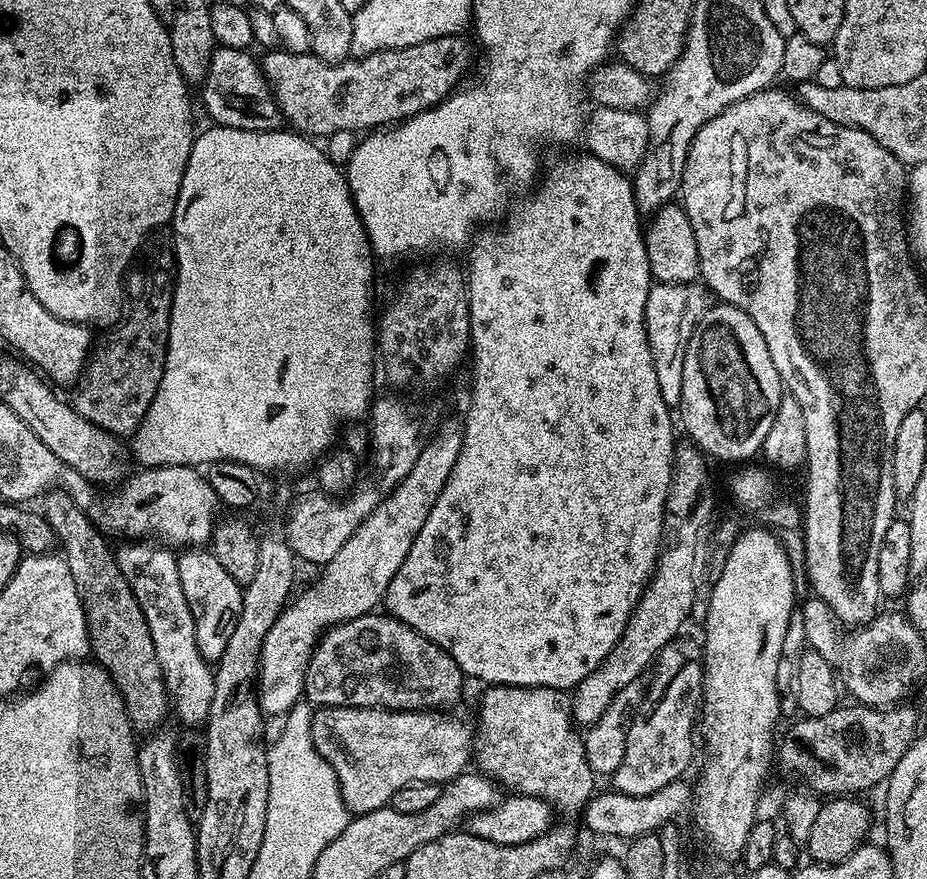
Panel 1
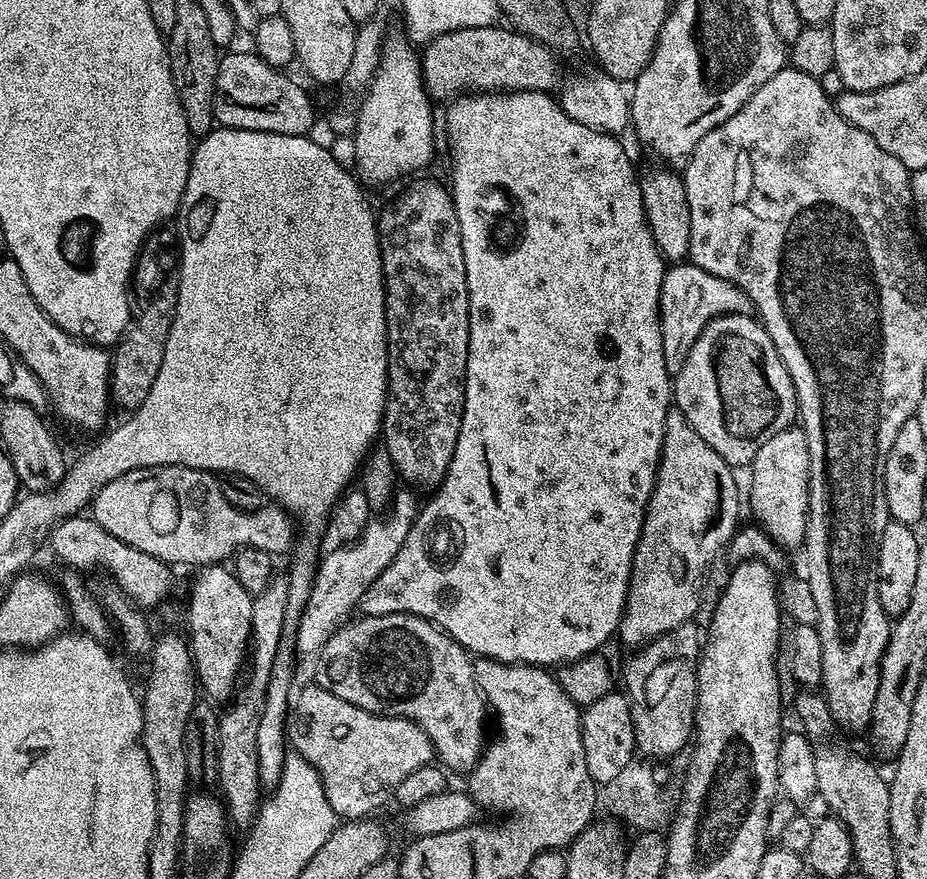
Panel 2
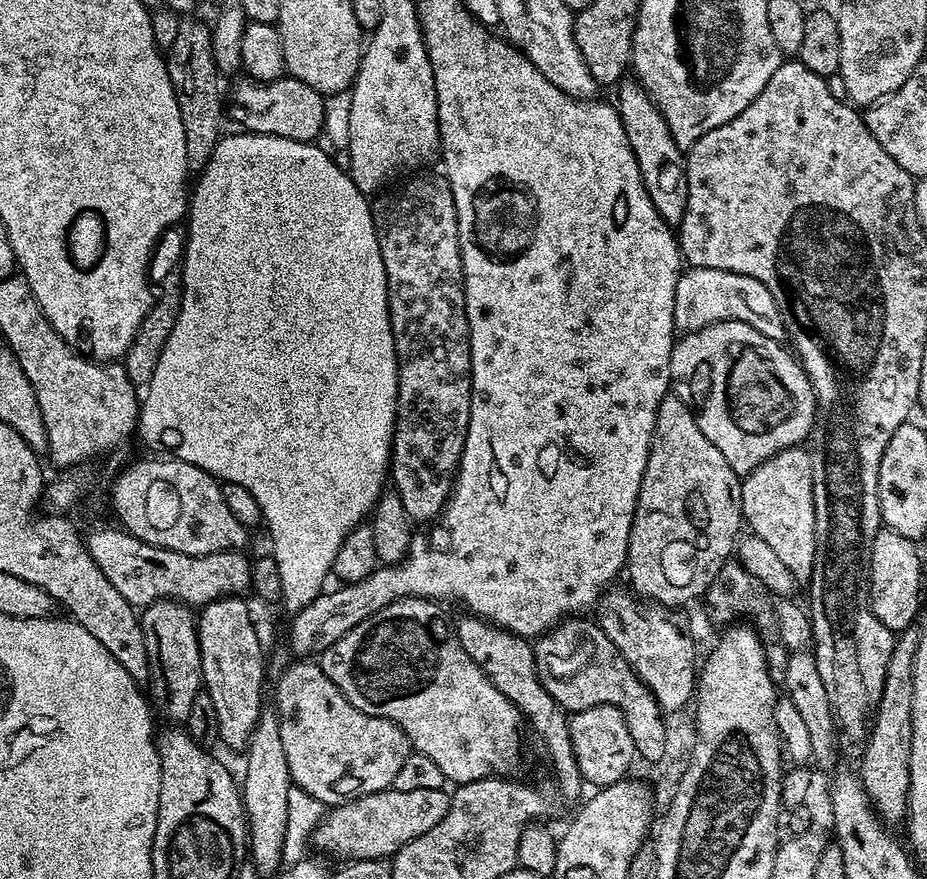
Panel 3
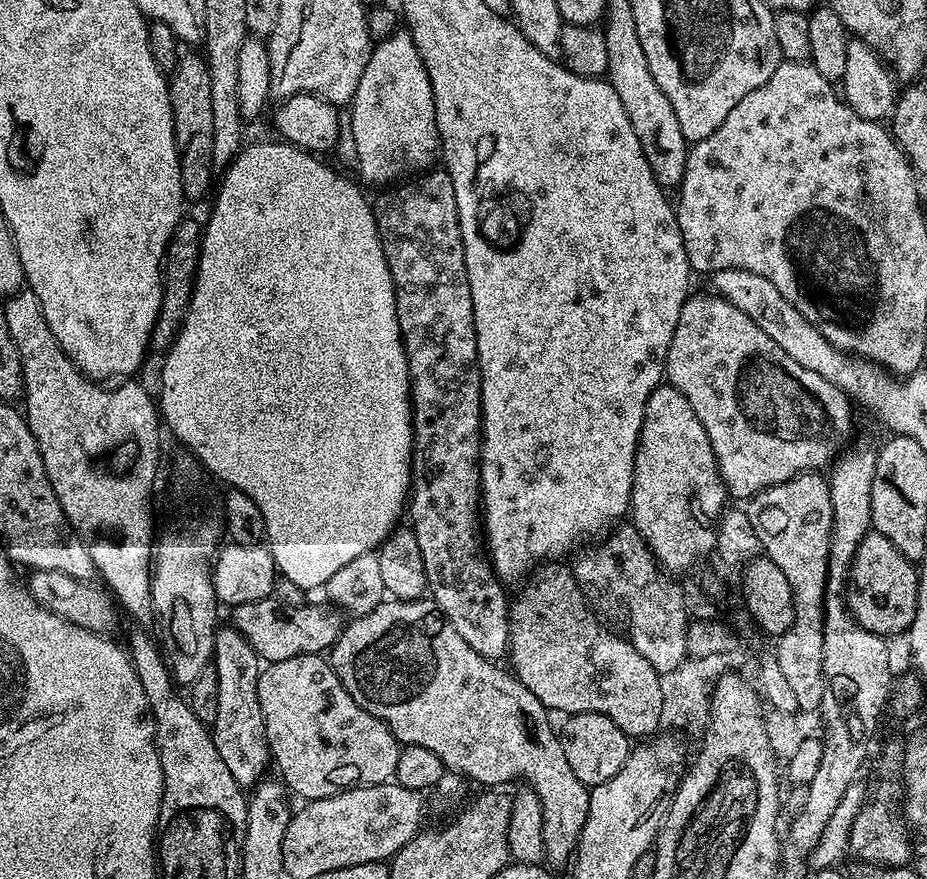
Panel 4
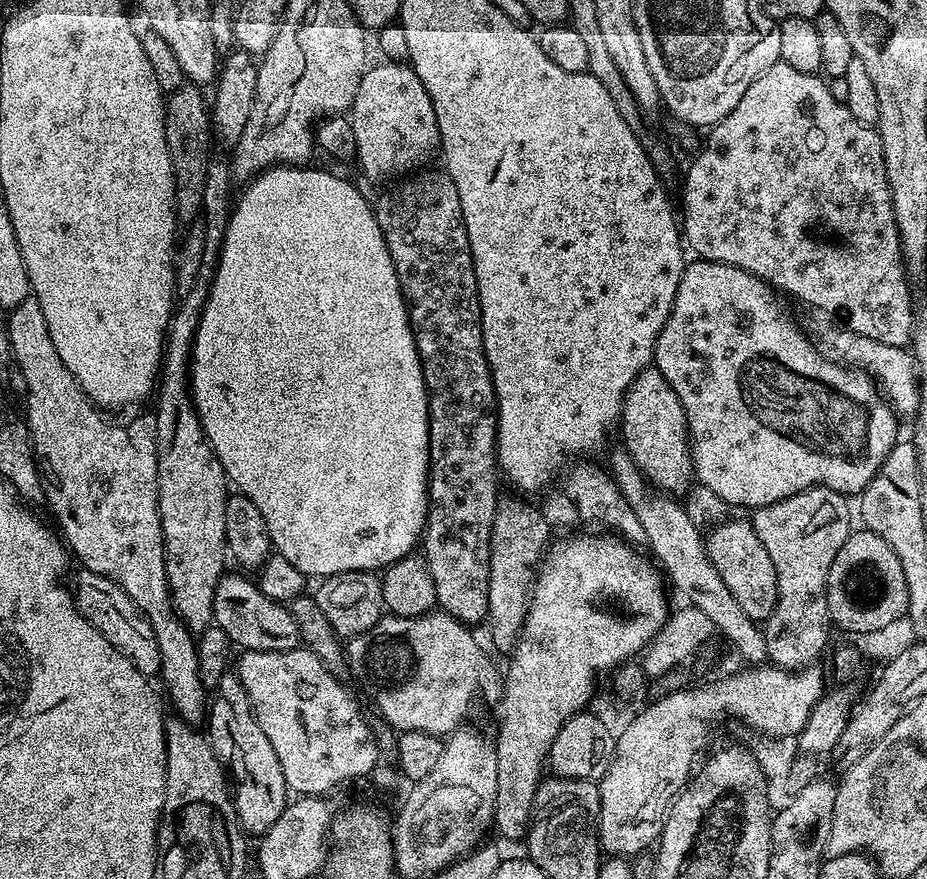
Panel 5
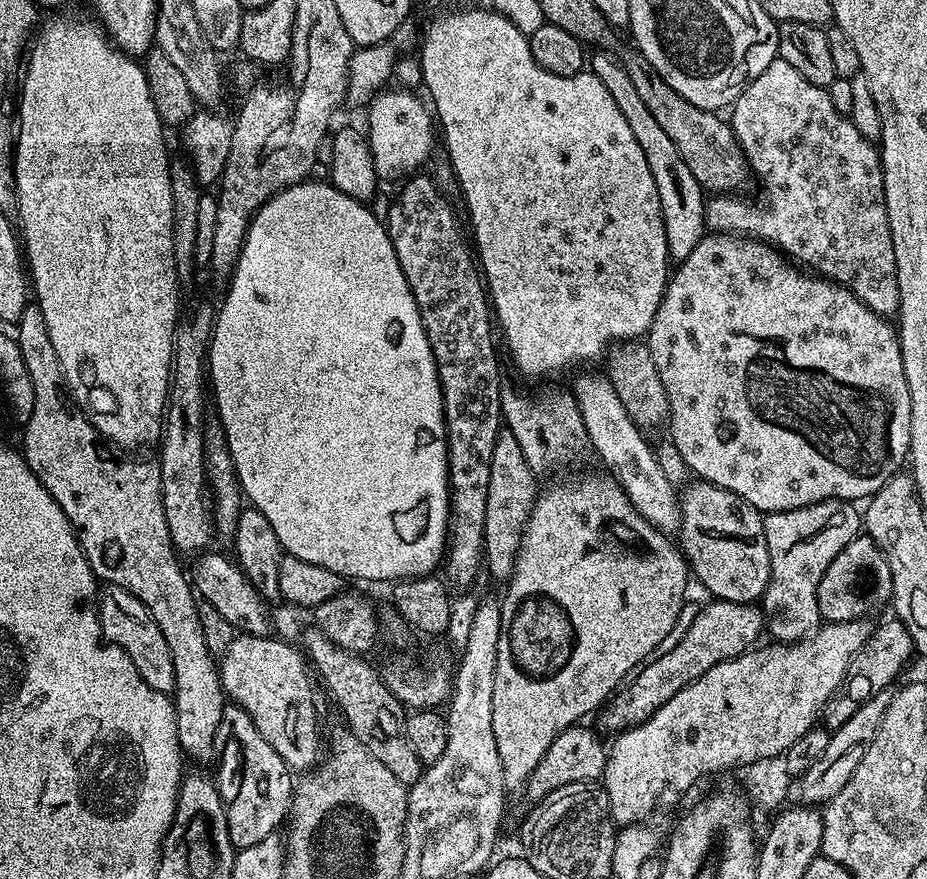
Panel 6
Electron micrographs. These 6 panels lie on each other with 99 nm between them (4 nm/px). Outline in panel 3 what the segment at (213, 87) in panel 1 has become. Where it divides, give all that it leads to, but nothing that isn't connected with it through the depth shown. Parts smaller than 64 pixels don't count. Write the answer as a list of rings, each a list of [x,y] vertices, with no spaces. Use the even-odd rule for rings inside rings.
[[[243,78],[230,92],[230,116],[237,120],[249,132],[257,132],[263,136],[277,136],[291,140],[317,139],[324,130],[325,97],[314,86],[306,86],[306,82],[281,78],[265,84],[251,78]]]

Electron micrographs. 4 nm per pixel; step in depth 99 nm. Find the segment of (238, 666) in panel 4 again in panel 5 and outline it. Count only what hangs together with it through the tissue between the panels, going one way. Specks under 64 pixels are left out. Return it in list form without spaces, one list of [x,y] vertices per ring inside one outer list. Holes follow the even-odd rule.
[[[235,671],[227,672],[214,689],[206,735],[217,754],[228,752],[226,768],[234,781],[234,803],[241,828],[248,834],[267,832],[270,826],[274,826],[274,822],[278,822],[282,810],[288,807],[290,789],[282,774],[282,766],[278,763],[278,754],[274,754],[270,738],[262,734],[262,726],[258,726],[258,718],[252,712],[246,686],[236,676]]]

